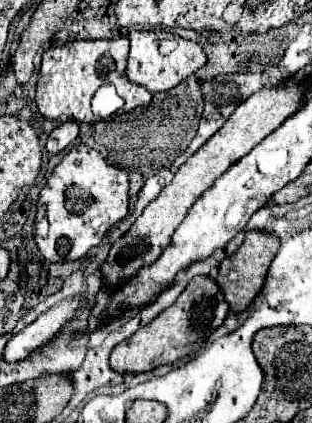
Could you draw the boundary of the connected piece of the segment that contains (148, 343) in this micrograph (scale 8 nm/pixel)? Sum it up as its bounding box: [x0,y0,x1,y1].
[110,277,230,375]

